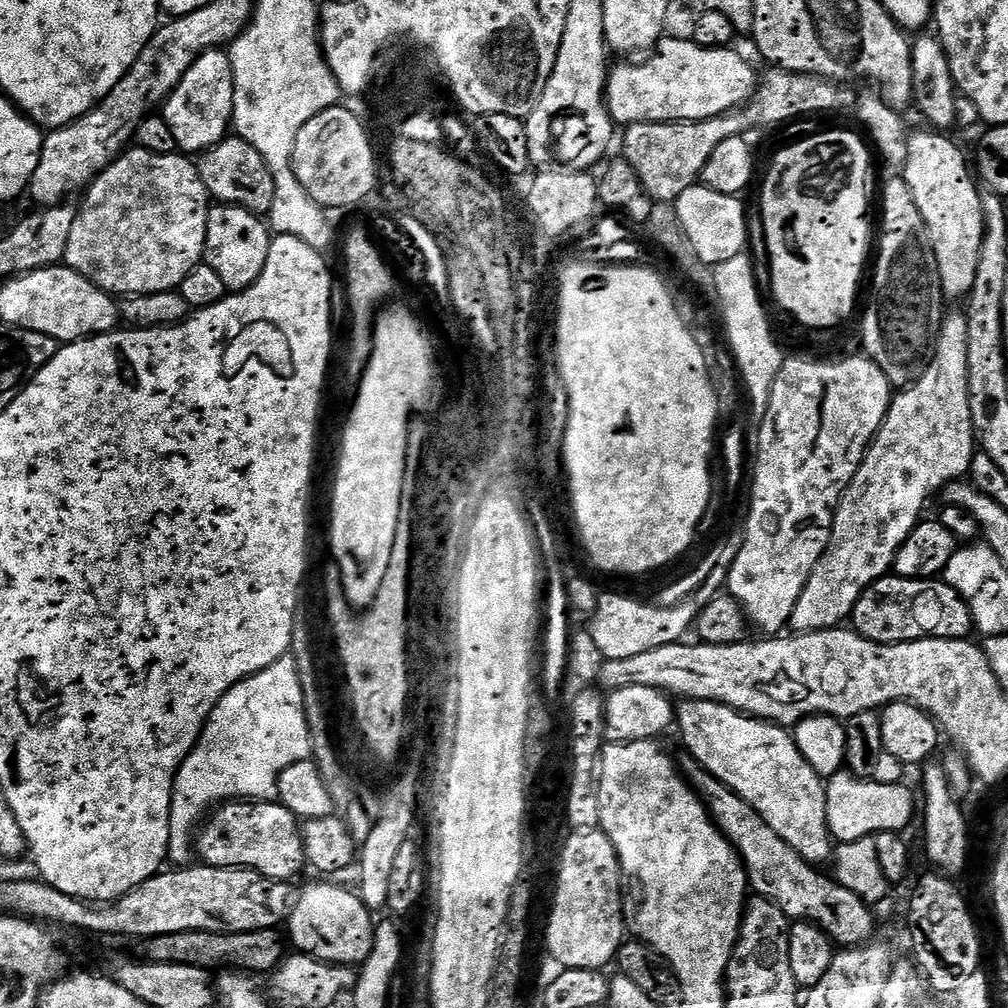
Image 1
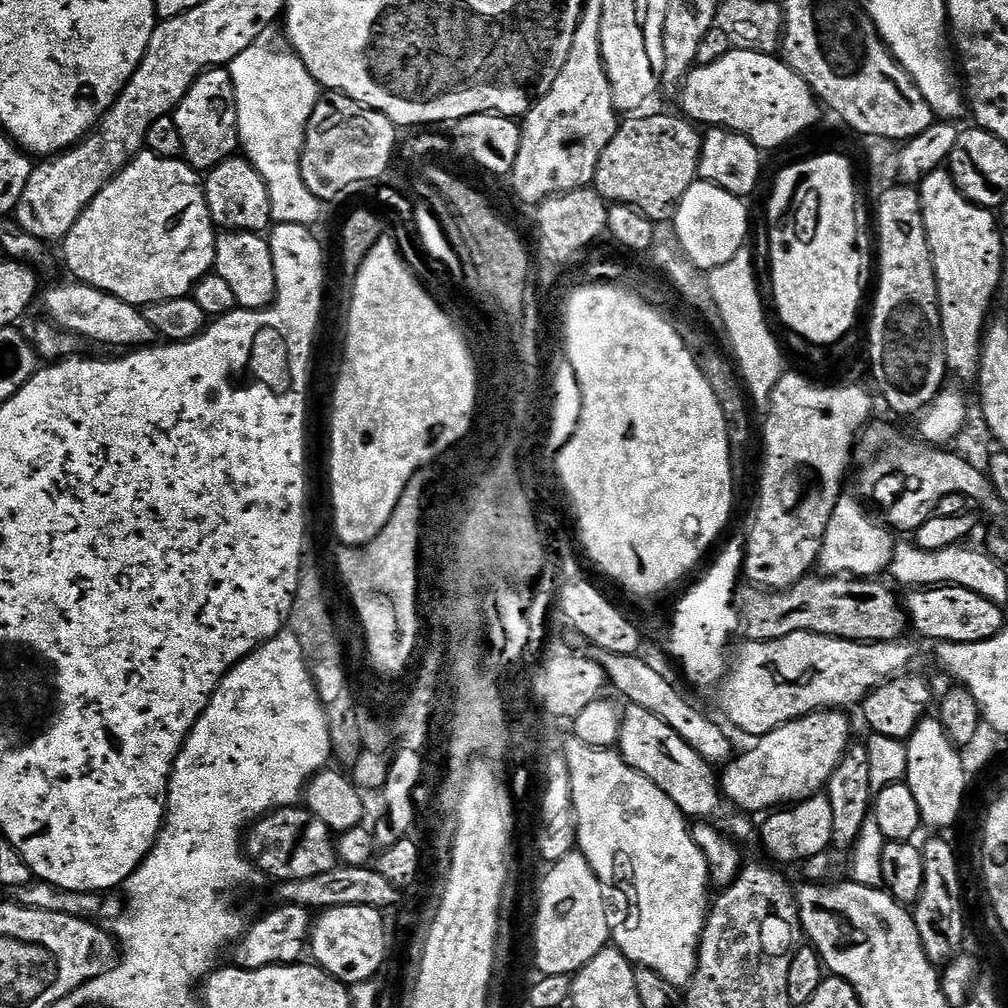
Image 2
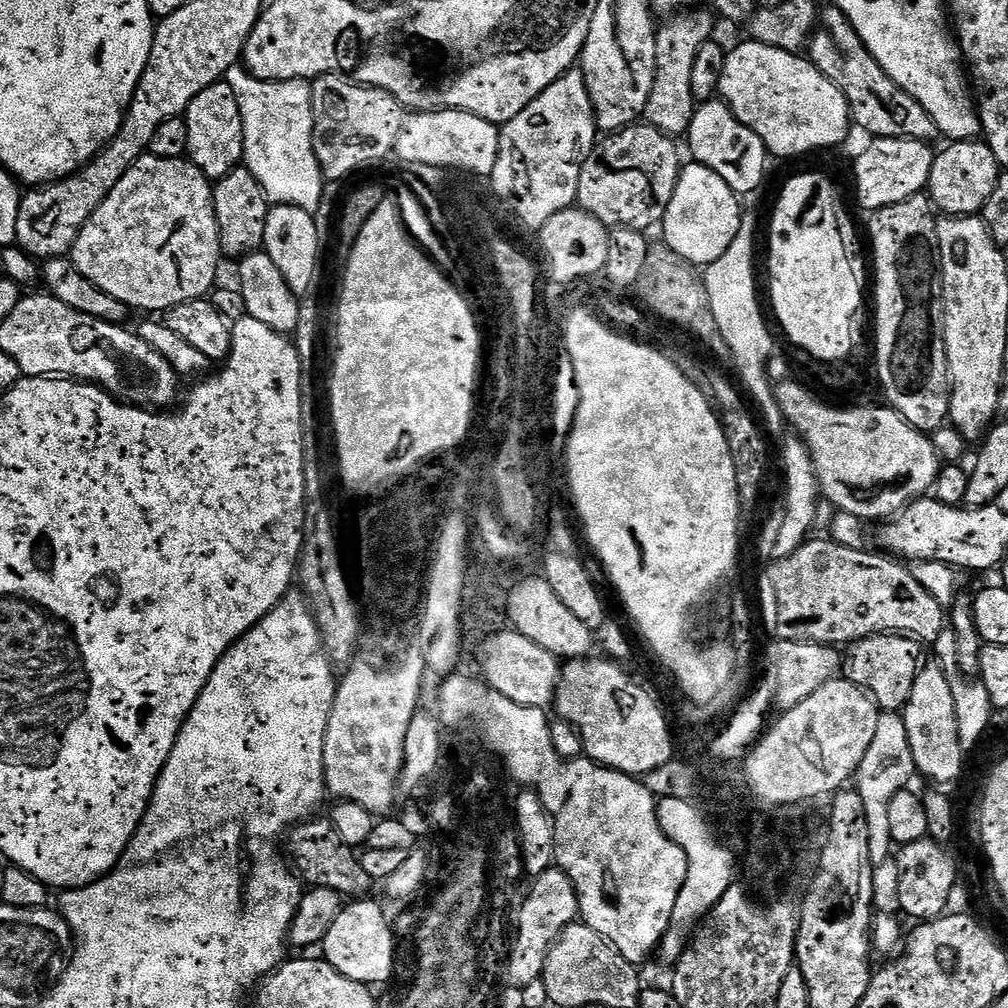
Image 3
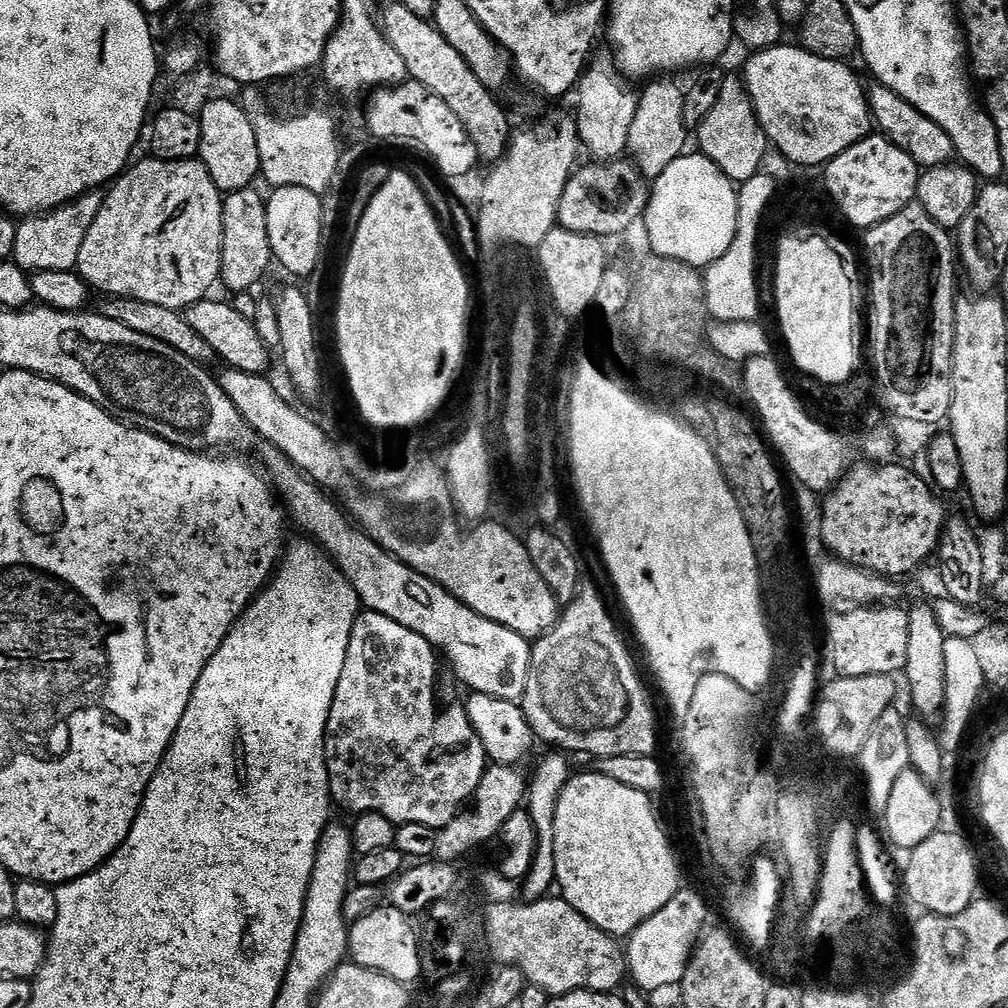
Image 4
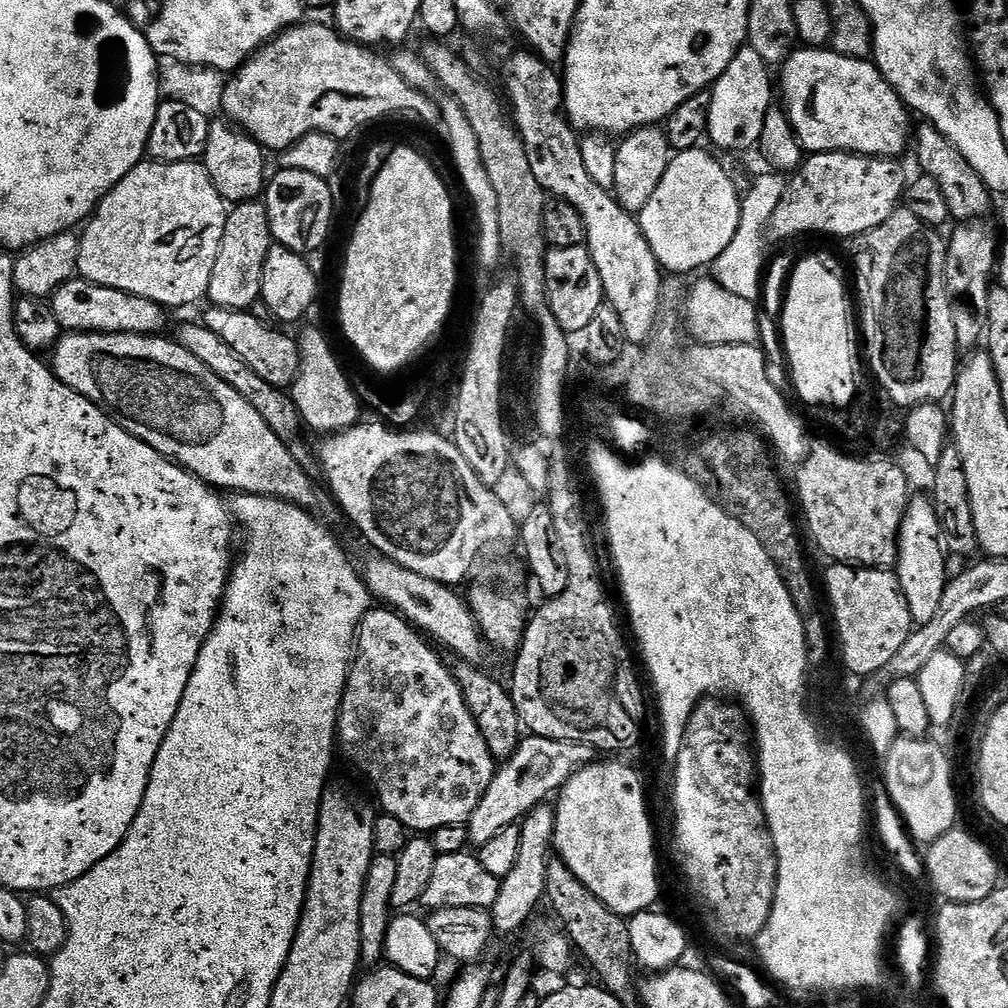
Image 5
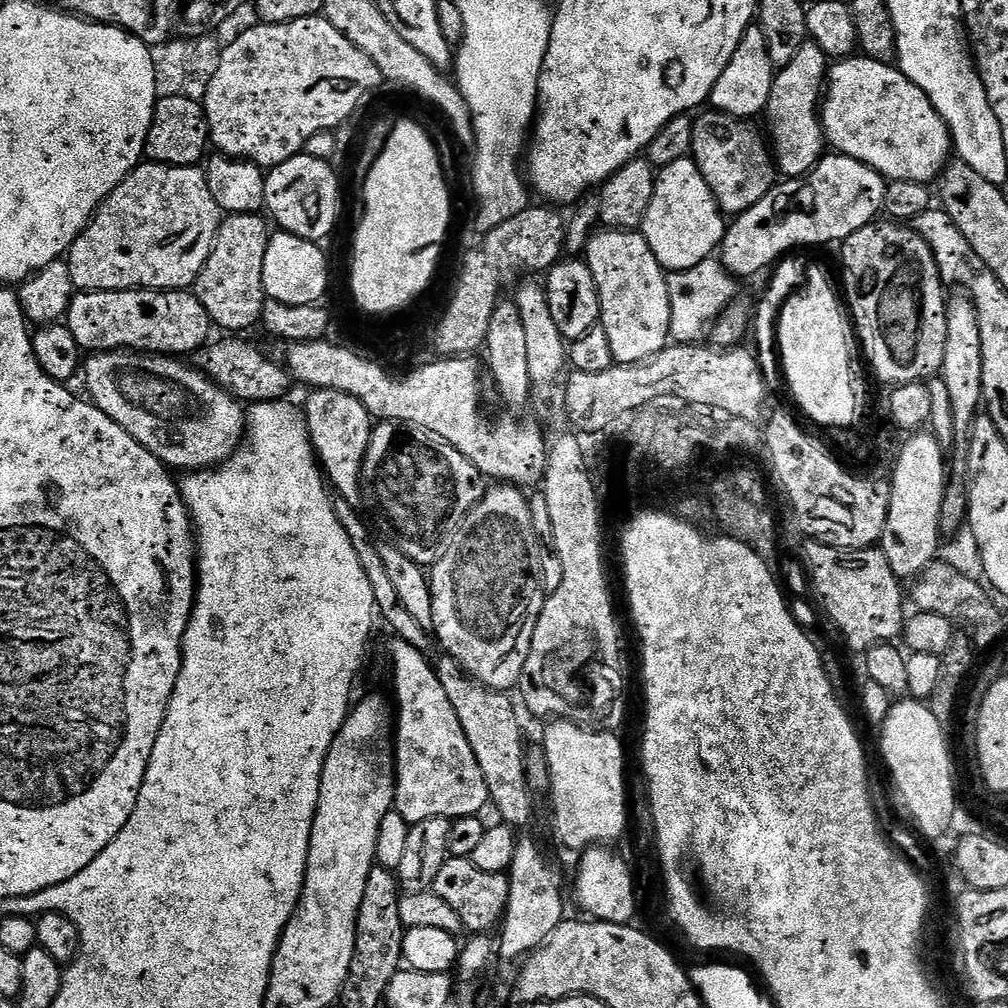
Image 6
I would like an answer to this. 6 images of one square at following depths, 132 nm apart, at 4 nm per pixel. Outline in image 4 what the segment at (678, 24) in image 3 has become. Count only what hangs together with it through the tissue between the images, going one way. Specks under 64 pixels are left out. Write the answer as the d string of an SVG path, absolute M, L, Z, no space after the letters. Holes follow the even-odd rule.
M652 78L643 85L644 93L639 93L636 102L636 113L634 114L634 122L630 125L630 138L628 139L627 155L630 157L631 163L636 165L636 169L644 175L645 180L654 182L662 174L662 170L666 170L666 166L670 166L670 162L674 162L680 156L685 155L688 144L688 136L690 130L686 126L686 122L682 118L682 102L684 101L684 88L676 85L672 78Z

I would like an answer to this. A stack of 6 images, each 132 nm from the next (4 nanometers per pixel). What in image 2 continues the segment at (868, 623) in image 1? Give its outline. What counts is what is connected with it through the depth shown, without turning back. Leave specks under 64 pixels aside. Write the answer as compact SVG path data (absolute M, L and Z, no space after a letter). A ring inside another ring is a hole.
M937 586L927 590L912 590L906 596L906 611L911 627L931 642L976 643L994 638L1006 628L1005 609L999 604L974 594L974 590Z

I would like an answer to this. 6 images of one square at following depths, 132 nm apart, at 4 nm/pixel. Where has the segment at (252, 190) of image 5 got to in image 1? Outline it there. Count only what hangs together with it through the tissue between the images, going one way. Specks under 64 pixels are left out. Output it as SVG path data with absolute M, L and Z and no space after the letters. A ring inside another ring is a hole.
M224 50L204 52L199 56L162 105L166 126L170 126L170 134L174 134L176 147L184 154L206 152L218 141L225 139L232 128L233 110L232 57Z

